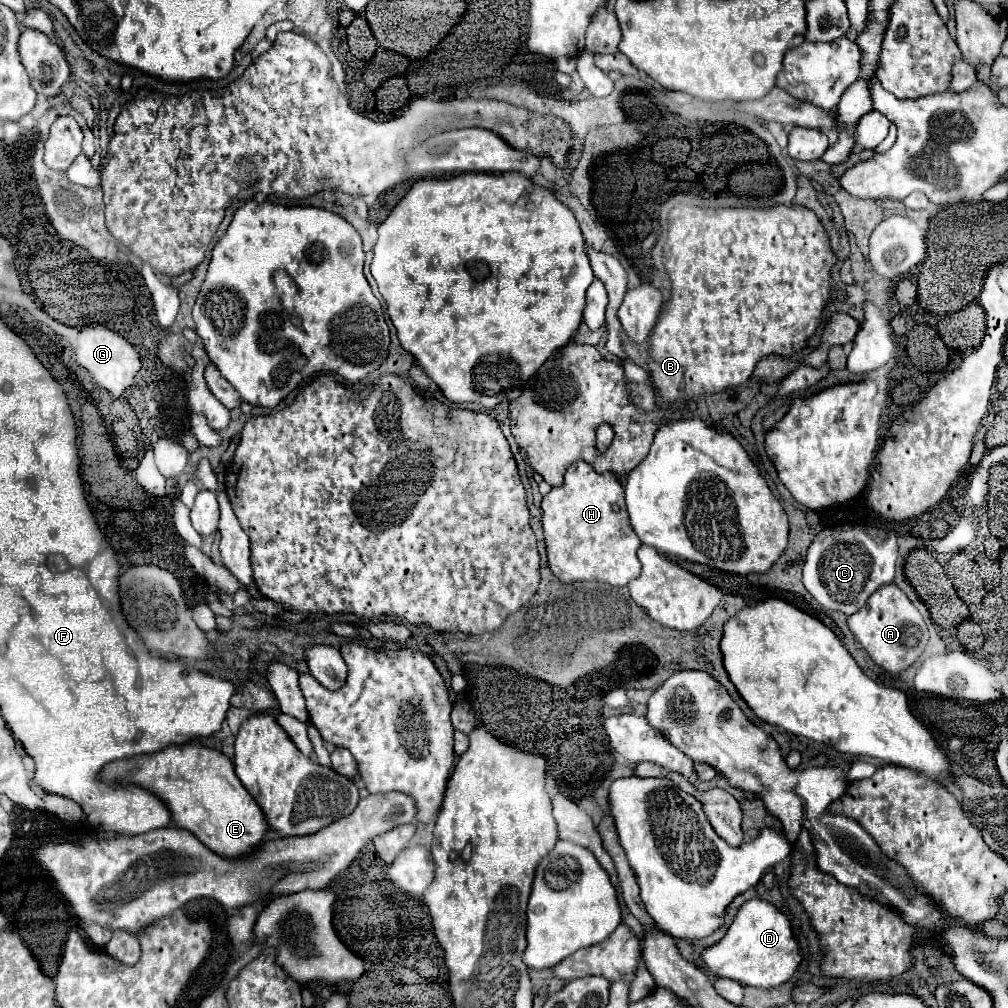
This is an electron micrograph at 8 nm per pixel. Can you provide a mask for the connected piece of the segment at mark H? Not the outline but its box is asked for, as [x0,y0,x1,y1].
[542,460,642,586]

